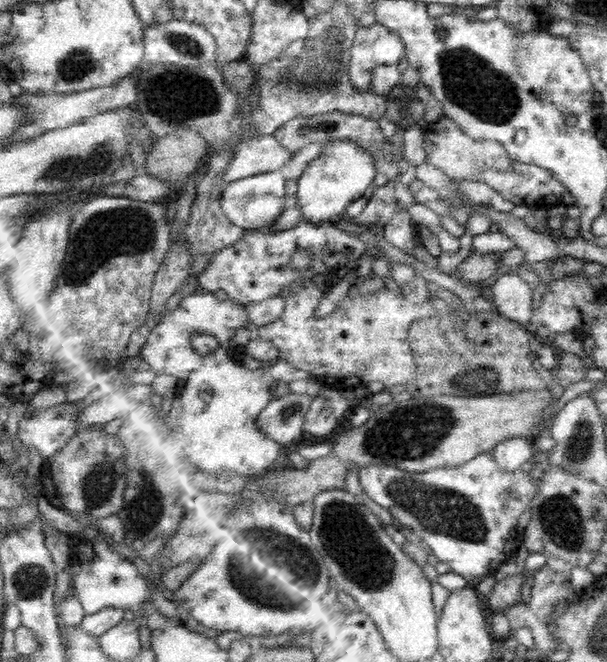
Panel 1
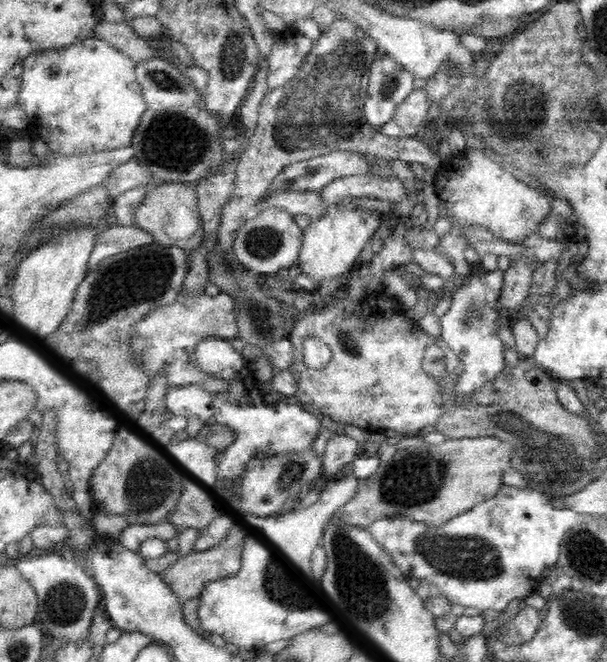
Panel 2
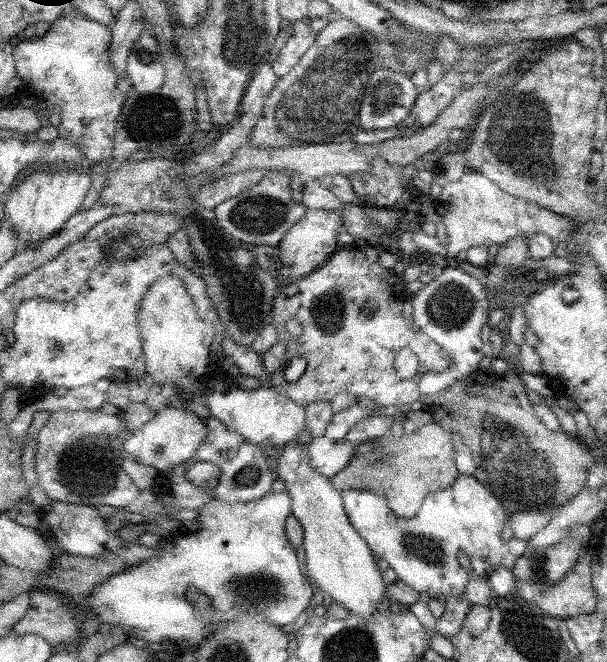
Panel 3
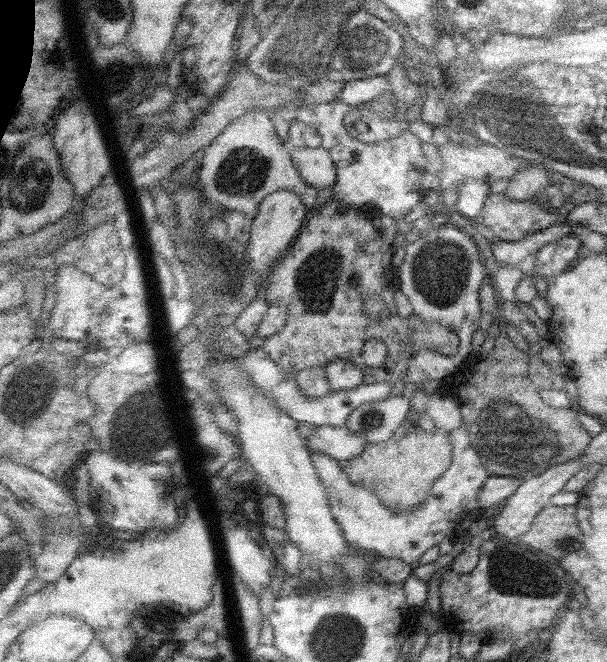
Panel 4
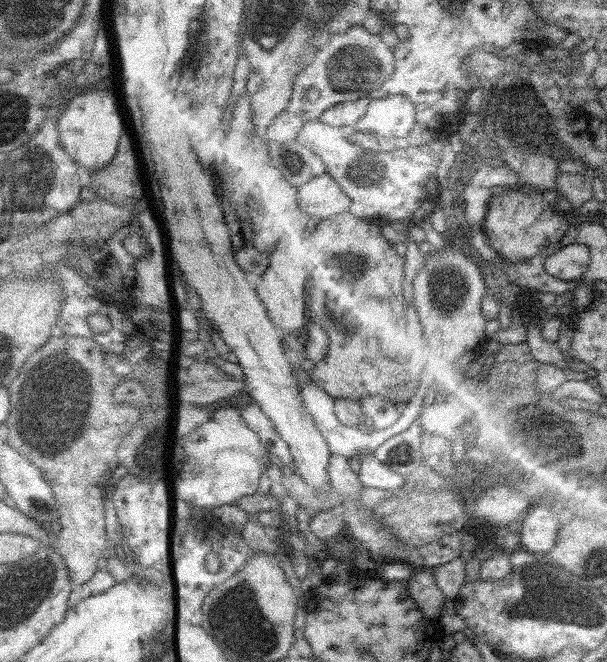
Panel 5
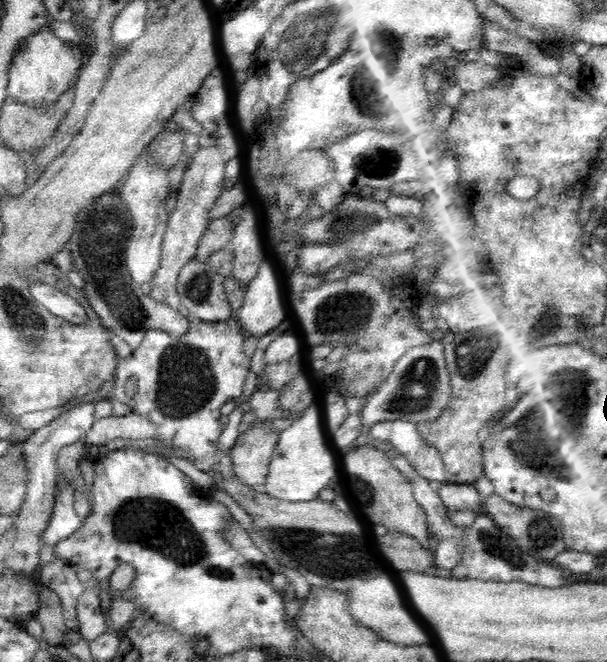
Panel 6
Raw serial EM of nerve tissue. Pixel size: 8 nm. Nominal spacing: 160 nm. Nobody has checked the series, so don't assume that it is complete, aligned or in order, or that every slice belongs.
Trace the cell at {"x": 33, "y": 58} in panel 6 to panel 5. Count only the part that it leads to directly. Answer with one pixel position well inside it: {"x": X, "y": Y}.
{"x": 94, "y": 124}

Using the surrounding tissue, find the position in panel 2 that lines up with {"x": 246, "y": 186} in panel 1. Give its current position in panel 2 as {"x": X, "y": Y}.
{"x": 259, "y": 230}

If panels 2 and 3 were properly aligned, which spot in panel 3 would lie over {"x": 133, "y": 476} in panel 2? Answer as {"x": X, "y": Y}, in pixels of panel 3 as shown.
{"x": 61, "y": 467}

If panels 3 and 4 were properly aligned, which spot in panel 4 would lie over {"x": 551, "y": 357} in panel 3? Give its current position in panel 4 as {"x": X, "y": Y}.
{"x": 552, "y": 314}

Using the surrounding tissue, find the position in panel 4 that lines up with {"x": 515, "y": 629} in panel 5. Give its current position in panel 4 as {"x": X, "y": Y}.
{"x": 477, "y": 608}

